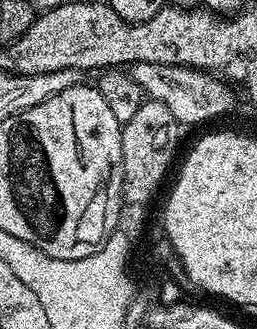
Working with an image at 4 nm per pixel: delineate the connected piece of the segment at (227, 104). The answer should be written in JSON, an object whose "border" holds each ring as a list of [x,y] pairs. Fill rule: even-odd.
{"border":[[[133,63],[130,64],[129,74],[131,79],[141,87],[144,96],[161,101],[161,105],[169,108],[169,113],[173,113],[173,117],[180,125],[207,123],[210,119],[225,114],[235,103],[236,92],[232,84],[212,72],[199,71],[196,67]]]}

